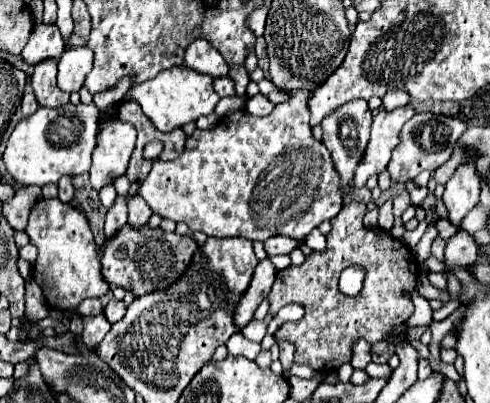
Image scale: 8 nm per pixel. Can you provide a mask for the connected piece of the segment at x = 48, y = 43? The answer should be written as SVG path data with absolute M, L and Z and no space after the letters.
M35 25L21 59L29 65L37 65L45 59L59 59L63 53L63 37L57 25Z

